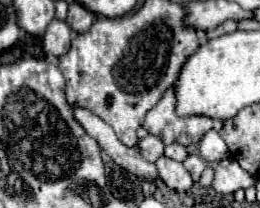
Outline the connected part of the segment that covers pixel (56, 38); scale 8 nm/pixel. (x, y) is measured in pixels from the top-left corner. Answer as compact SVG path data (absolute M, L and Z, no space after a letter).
M54 19L48 25L48 29L44 33L44 39L42 39L46 55L50 55L50 57L66 55L66 51L70 49L70 37L72 37L72 29L64 21Z

